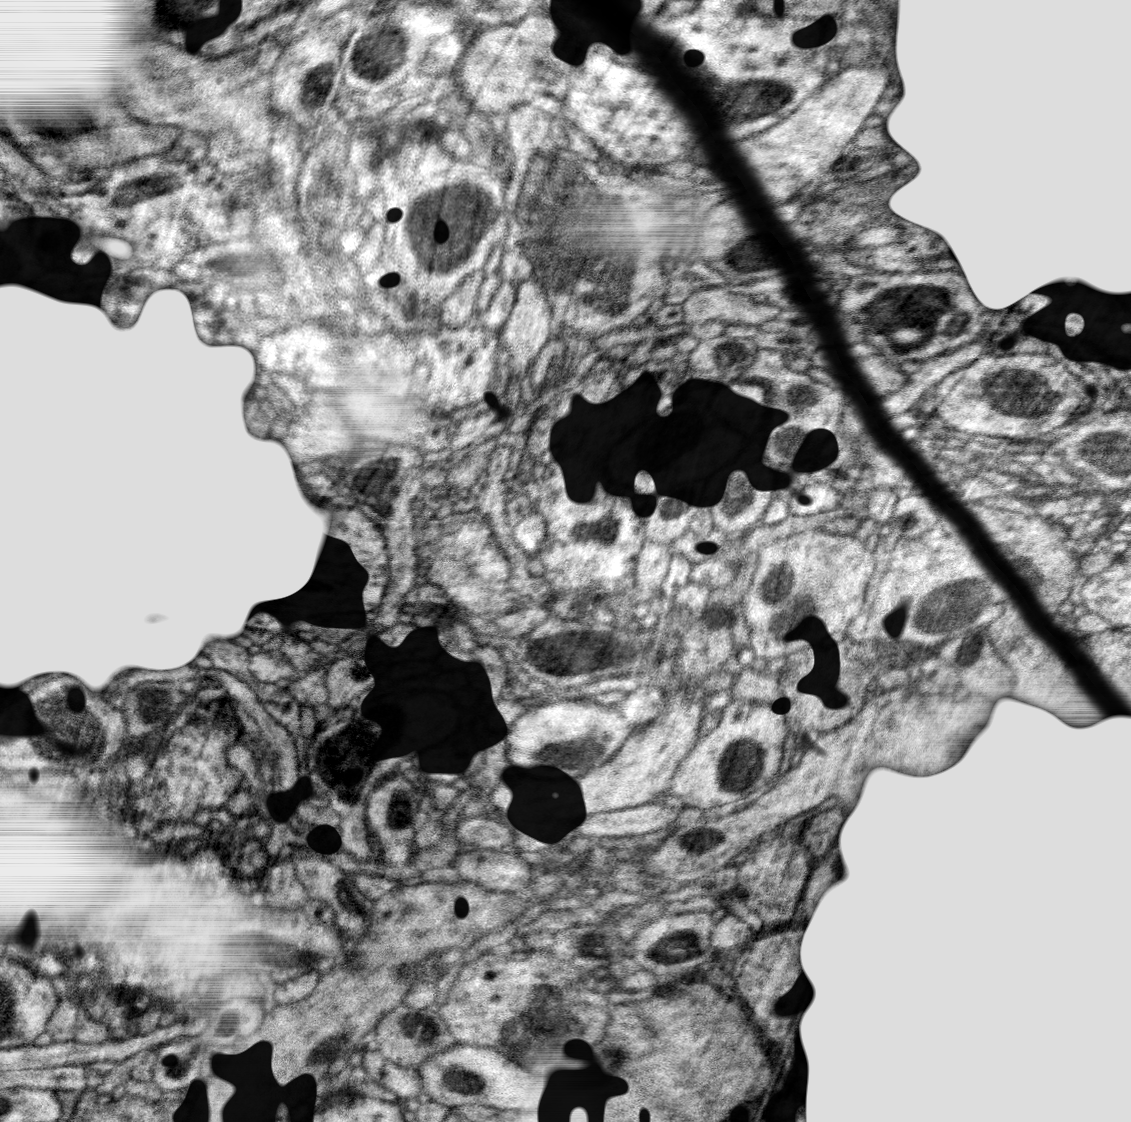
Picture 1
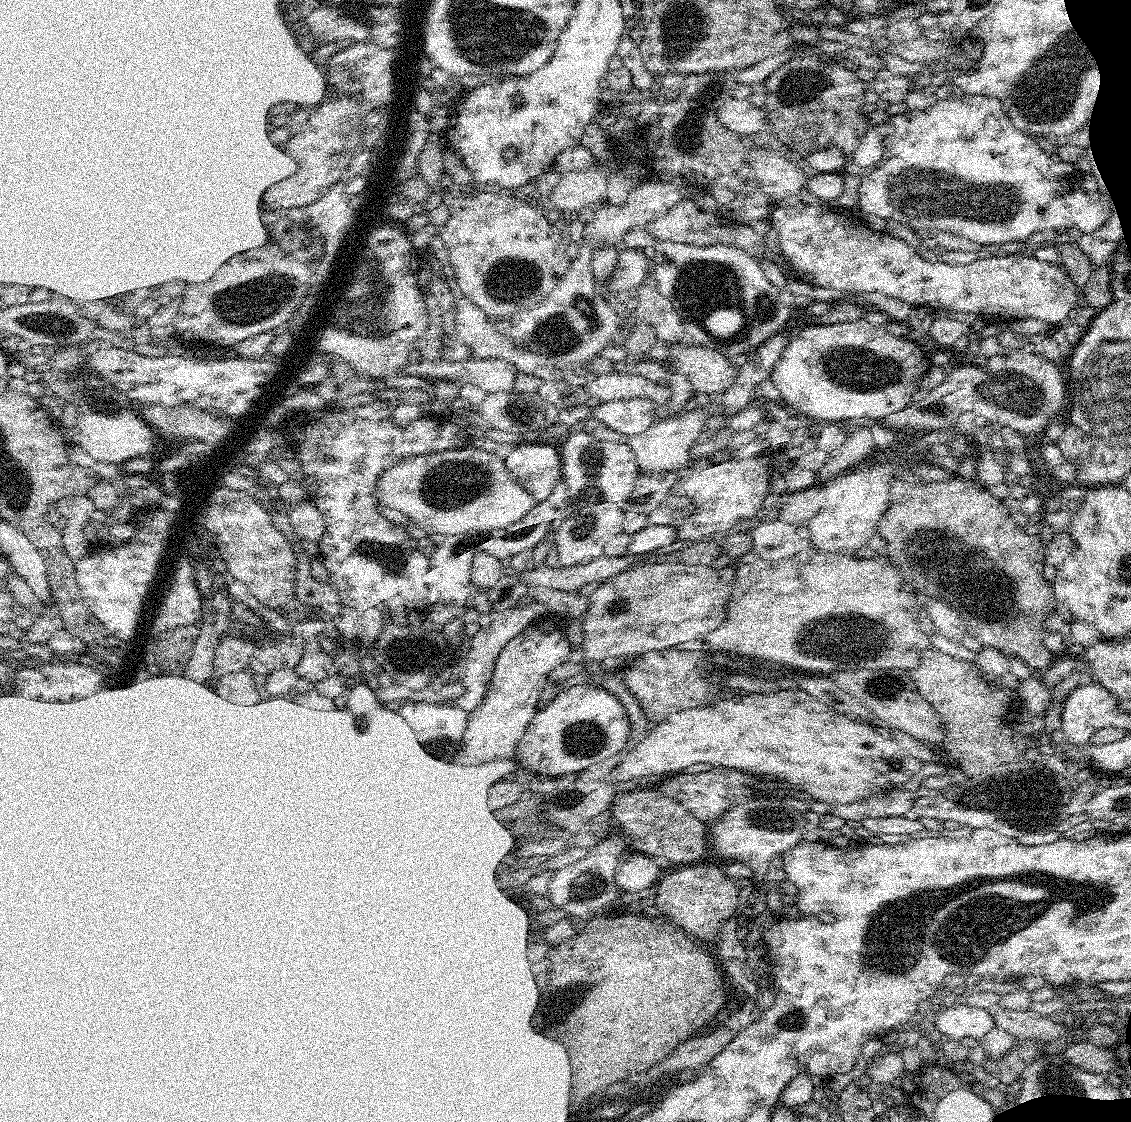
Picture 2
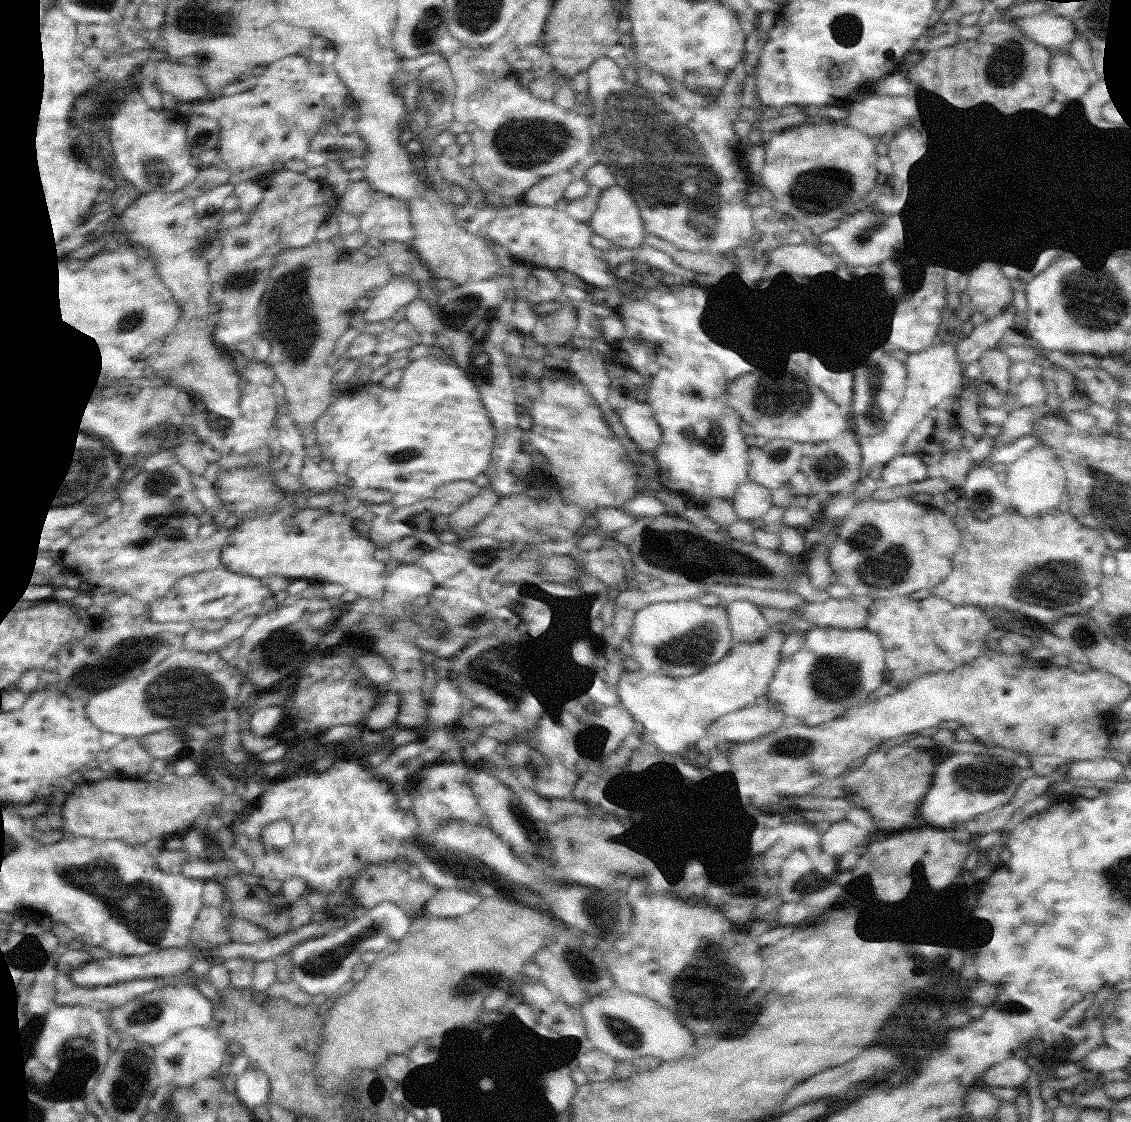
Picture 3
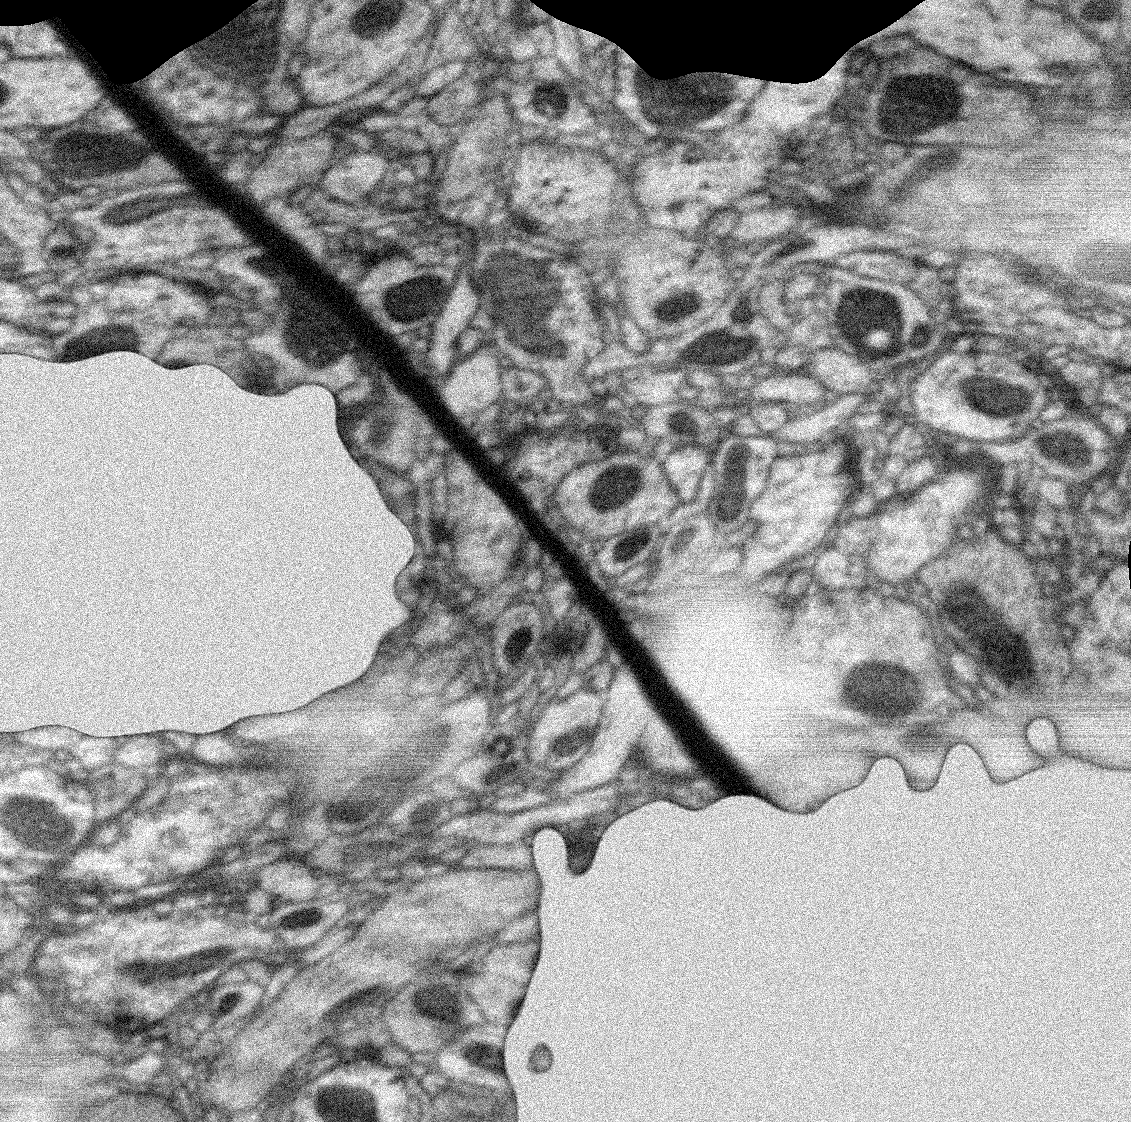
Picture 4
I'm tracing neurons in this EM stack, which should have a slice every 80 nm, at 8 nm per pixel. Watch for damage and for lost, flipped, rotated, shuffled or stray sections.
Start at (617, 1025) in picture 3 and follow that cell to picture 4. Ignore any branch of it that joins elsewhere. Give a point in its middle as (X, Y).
(492, 1056)

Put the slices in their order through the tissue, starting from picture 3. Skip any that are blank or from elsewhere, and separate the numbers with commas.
3, 1, 2, 4

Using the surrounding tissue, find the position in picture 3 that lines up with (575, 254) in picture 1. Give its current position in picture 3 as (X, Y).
(660, 180)

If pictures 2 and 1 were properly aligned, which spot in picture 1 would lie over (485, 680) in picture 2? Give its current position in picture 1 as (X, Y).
(655, 685)

